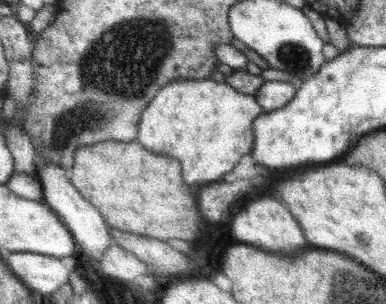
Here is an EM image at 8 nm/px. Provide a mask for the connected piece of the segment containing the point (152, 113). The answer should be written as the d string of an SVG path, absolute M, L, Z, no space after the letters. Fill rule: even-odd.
M204 78L203 80L174 80L171 81L170 84L165 85L164 89L160 89L160 93L156 93L156 101L152 101L152 105L148 105L148 107L144 108L144 115L142 115L139 121L138 142L144 147L148 147L152 153L178 158L182 163L182 167L184 167L184 169L182 169L183 177L186 179L188 185L202 187L202 183L222 181L224 175L234 169L234 165L240 161L242 155L253 151L255 144L255 133L253 132L254 121L257 119L258 115L262 115L263 112L263 106L256 101L254 96L240 93L227 82L219 83L211 78Z

